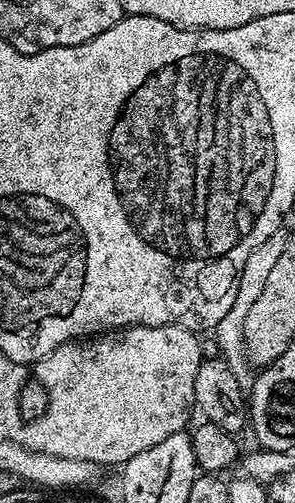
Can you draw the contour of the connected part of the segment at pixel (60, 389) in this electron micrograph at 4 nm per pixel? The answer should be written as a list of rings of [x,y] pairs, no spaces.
[[[127,326],[124,330],[109,330],[94,338],[72,340],[61,344],[34,367],[34,377],[41,384],[45,384],[45,392],[49,392],[49,408],[45,412],[45,416],[28,422],[22,427],[23,447],[45,456],[61,456],[69,460],[93,462],[99,468],[115,465],[118,467],[133,456],[137,456],[137,452],[145,452],[149,448],[153,448],[153,444],[161,444],[161,440],[165,440],[169,436],[184,433],[188,429],[187,421],[190,420],[191,414],[193,415],[195,404],[193,384],[197,382],[197,368],[201,368],[201,364],[205,360],[205,353],[203,354],[203,350],[195,338],[198,337],[184,326]]]

